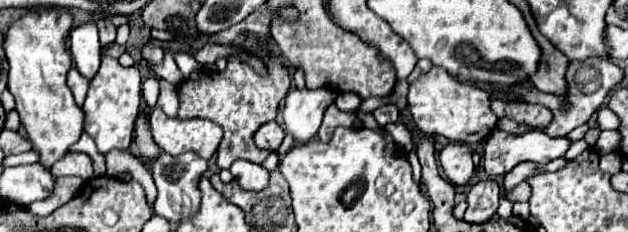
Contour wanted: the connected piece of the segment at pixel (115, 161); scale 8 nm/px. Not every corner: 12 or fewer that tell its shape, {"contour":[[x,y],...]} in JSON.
{"contour":[[111,150],[107,176],[129,172],[147,192],[153,208],[157,190],[141,160],[127,150]]}

